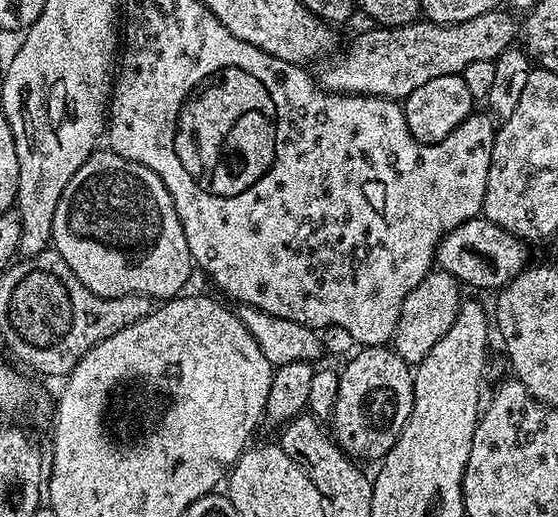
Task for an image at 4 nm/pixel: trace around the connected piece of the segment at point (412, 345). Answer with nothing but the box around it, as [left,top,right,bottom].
[391,267,463,367]

